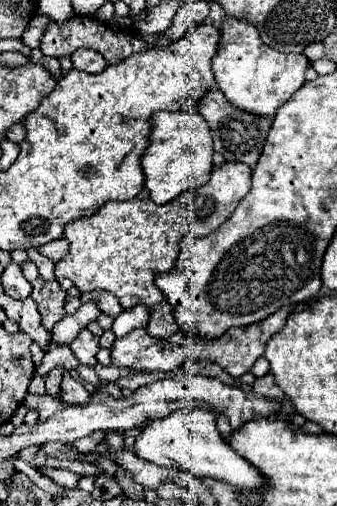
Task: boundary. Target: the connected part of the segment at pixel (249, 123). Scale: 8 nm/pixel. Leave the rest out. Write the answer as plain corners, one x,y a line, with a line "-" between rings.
212,89
208,91
200,101
198,101
198,109
196,109
210,125
212,131
212,141
214,141
214,151
222,153
226,161
240,161
246,163
250,167
256,165
260,151
266,143
268,131
272,127
272,117
260,117
248,111
242,111
238,107
234,107
220,89

